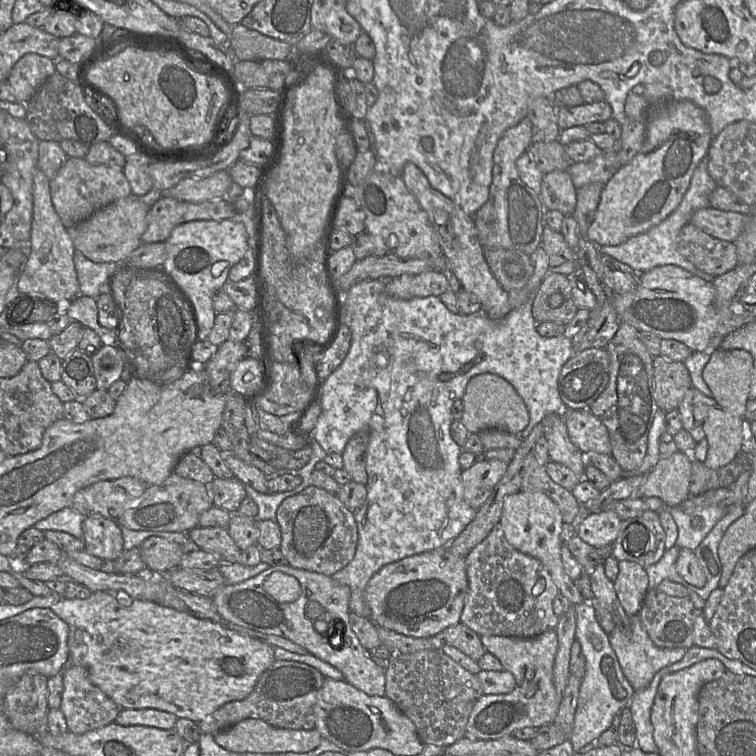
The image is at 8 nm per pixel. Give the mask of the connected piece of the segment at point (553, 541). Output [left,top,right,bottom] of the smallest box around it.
[499,490,585,605]

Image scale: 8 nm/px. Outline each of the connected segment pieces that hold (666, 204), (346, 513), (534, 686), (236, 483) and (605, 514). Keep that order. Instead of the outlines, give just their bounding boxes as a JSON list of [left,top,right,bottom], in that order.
[[587,92,713,246],[276,485,358,576],[465,629,562,740],[206,477,247,513],[577,509,622,547]]

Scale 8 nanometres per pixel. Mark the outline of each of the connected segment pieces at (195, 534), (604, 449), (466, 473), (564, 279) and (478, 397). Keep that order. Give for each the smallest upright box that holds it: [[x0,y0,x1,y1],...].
[[186,527,241,563],[563,410,611,455],[461,459,508,509],[532,273,577,326],[460,373,529,435]]

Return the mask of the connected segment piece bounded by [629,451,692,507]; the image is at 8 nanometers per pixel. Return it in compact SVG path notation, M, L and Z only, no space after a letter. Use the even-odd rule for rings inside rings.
M677 451L670 456L662 456L646 474L634 497L629 498L657 497L666 507L678 506L690 496L691 467L691 453Z

